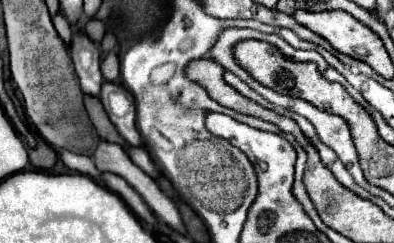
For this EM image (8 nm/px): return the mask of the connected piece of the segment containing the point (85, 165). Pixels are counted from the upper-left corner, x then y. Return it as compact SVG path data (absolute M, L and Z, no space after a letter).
M58 149L58 157L62 159L62 163L72 169L72 171L78 171L82 175L88 175L92 179L96 179L100 175L100 171L96 169L92 157L86 157L86 155L78 155L78 153L72 153L68 149Z

